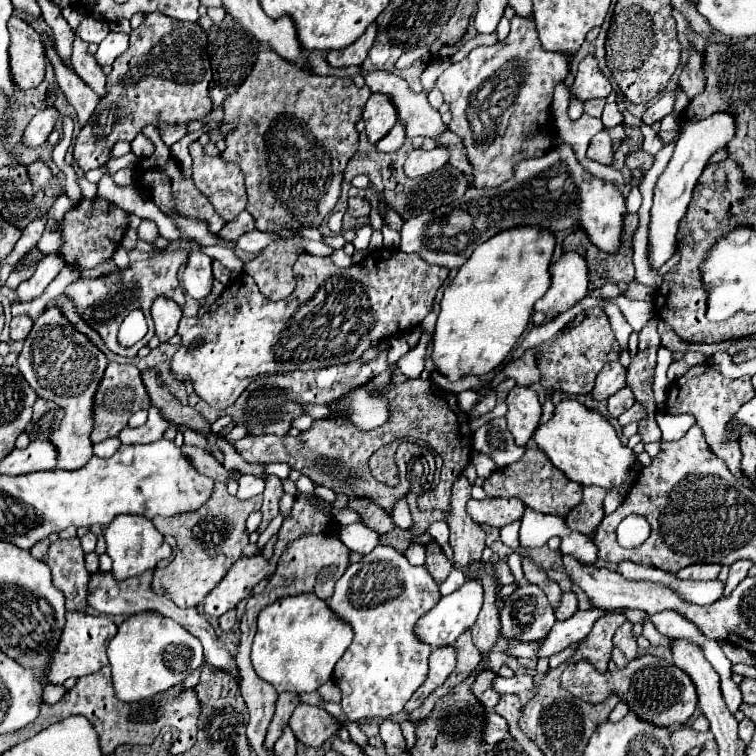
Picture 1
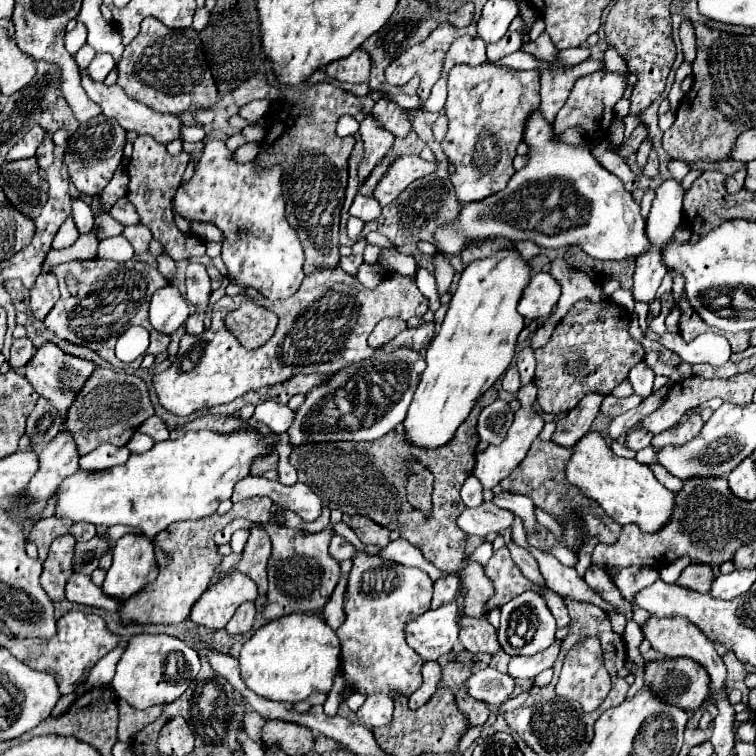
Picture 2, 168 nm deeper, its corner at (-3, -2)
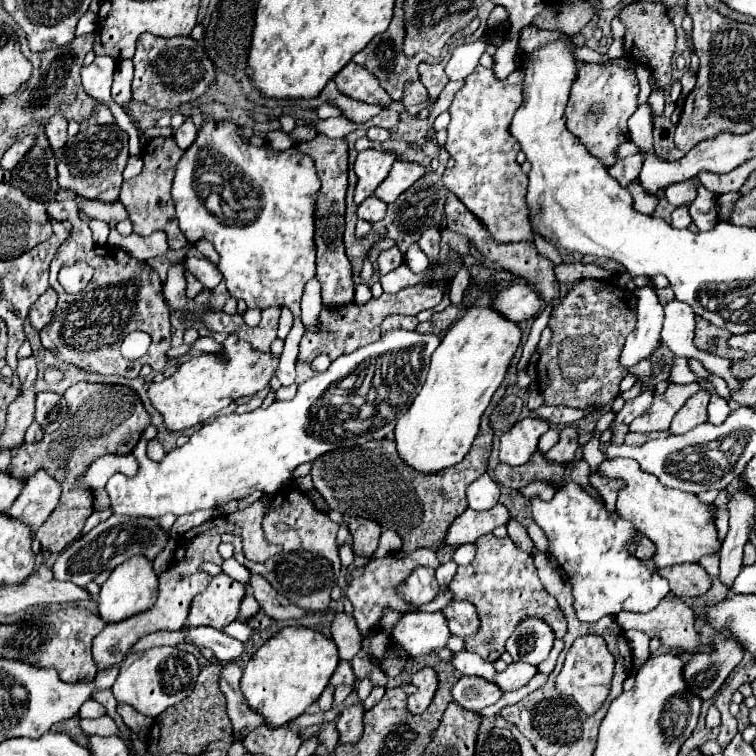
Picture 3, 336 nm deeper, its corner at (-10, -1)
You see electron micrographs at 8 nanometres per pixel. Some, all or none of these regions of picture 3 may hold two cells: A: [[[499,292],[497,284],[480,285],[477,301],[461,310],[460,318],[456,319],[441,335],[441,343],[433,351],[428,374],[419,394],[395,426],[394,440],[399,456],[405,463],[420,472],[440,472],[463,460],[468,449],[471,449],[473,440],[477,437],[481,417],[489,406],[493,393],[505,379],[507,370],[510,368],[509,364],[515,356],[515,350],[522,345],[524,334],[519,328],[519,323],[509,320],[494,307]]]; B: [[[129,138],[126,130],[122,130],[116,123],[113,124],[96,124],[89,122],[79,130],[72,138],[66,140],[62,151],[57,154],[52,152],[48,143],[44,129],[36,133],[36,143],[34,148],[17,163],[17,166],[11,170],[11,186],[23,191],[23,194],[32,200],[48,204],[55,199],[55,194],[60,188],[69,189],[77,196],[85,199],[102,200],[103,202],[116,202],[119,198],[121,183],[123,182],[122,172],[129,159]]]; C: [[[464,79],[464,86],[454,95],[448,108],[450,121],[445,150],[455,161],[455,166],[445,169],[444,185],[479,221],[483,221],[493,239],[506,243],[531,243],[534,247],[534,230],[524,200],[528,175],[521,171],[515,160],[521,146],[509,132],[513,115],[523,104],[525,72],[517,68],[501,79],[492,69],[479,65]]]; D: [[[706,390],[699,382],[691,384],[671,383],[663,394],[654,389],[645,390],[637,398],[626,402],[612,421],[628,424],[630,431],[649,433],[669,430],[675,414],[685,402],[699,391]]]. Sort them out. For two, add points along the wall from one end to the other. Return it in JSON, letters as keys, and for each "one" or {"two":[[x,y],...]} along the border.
{"A":"one","B":{"two":[[58,156],[55,166],[57,171],[56,179],[60,187]]},"C":"one","D":{"two":[[654,390],[650,406],[643,414],[635,417],[630,424]]}}

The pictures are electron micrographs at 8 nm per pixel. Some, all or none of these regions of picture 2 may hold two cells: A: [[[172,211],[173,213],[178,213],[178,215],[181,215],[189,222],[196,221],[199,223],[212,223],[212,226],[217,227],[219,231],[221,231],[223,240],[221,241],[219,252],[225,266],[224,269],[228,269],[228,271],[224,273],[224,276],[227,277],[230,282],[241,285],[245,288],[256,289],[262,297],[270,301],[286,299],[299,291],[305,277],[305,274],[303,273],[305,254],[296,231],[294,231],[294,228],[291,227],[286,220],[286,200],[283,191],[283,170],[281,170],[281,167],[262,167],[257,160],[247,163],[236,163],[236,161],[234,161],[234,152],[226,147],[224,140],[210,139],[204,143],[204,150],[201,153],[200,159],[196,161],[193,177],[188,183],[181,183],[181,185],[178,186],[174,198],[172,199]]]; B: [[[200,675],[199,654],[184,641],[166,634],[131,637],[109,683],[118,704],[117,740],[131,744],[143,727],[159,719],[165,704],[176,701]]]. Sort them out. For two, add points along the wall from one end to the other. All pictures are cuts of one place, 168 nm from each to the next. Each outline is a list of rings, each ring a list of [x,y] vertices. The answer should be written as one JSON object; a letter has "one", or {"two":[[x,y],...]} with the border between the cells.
{"A":"one","B":{"two":[[117,700],[122,698],[134,708],[139,709],[145,709],[156,704],[164,704]]}}

